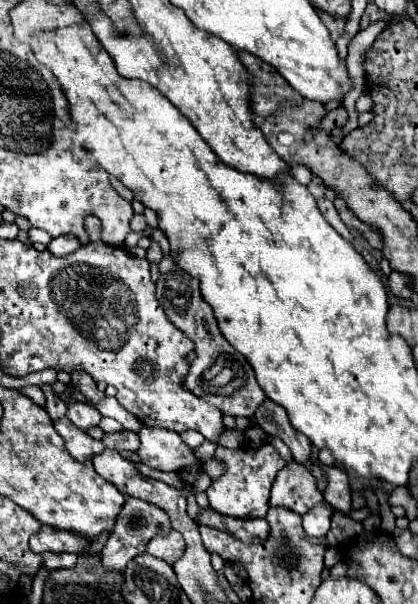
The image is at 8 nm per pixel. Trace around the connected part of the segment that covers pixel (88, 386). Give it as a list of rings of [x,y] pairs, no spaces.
[[[76,370],[76,372],[72,372],[70,376],[72,376],[72,386],[78,388],[90,402],[98,402],[98,400],[104,398],[104,392],[100,392],[100,390],[96,388],[96,382],[94,382],[88,374]]]

